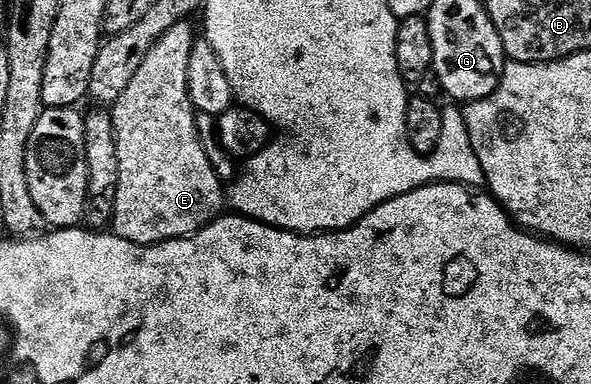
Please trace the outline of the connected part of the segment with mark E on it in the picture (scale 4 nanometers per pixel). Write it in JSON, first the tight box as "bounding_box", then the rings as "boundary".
{"bounding_box":[110,19,226,245],"boundary":[[[188,19],[179,21],[178,24],[174,27],[170,27],[170,29],[154,43],[154,47],[150,47],[150,55],[146,55],[146,59],[142,59],[142,67],[138,67],[138,72],[134,75],[134,79],[130,79],[130,87],[126,87],[126,91],[122,91],[122,95],[110,109],[112,122],[114,123],[116,146],[118,147],[118,187],[116,188],[116,198],[114,199],[111,228],[114,230],[116,236],[126,239],[130,243],[138,243],[139,245],[160,245],[163,241],[192,237],[195,233],[205,229],[210,222],[215,221],[217,217],[221,216],[223,209],[220,208],[226,205],[225,186],[222,184],[220,176],[214,171],[210,159],[206,159],[206,151],[202,151],[202,143],[200,142],[198,127],[196,126],[197,112],[193,109],[190,99],[188,98],[186,71],[190,65],[192,44],[198,39],[197,34],[192,34],[192,23],[193,22]]]}

